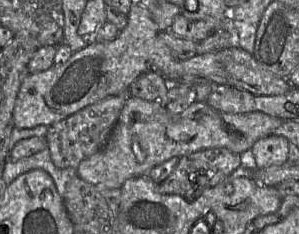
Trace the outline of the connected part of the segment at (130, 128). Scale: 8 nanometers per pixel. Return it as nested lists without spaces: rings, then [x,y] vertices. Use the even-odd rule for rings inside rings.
[[[130,96],[121,110],[118,121],[105,147],[82,160],[76,172],[82,180],[88,183],[114,189],[121,188],[129,178],[148,175],[148,172],[153,167],[171,158],[179,158],[205,149],[226,148],[237,154],[248,155],[249,160],[249,152],[252,146],[258,140],[273,135],[282,122],[281,118],[270,116],[264,112],[227,114],[212,108],[206,102],[196,101],[182,113],[172,115],[166,107],[158,103]]]

